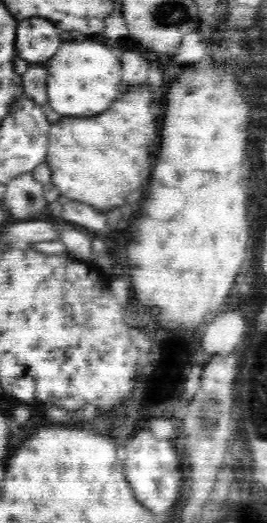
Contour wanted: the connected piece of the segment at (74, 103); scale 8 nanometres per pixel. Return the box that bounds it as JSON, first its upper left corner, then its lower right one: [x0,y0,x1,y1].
[42,40,121,116]

